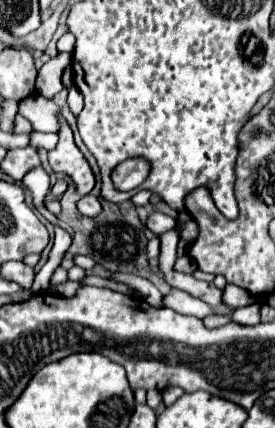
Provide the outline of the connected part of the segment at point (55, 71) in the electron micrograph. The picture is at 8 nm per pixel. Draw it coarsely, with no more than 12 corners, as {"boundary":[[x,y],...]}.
{"boundary":[[72,56],[48,60],[36,78],[36,90],[52,98],[64,88],[62,72]]}

